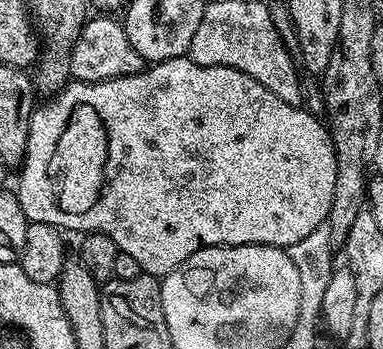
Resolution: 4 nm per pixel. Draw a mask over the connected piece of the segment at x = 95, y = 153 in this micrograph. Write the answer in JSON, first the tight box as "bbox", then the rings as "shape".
{"bbox":[17,56,335,278],"shape":[[[178,56],[172,60],[154,61],[140,72],[128,76],[97,81],[72,79],[42,104],[43,101],[32,111],[27,149],[17,172],[17,195],[21,210],[32,224],[51,224],[68,233],[109,234],[119,251],[137,261],[140,273],[162,278],[199,248],[214,248],[224,244],[268,244],[288,249],[328,219],[331,200],[334,198],[335,178],[335,148],[328,125],[322,119],[319,121],[320,117],[307,111],[306,107],[277,98],[273,90],[261,86],[261,82],[249,78],[249,74],[241,70],[225,66],[201,66],[187,56]]]}

